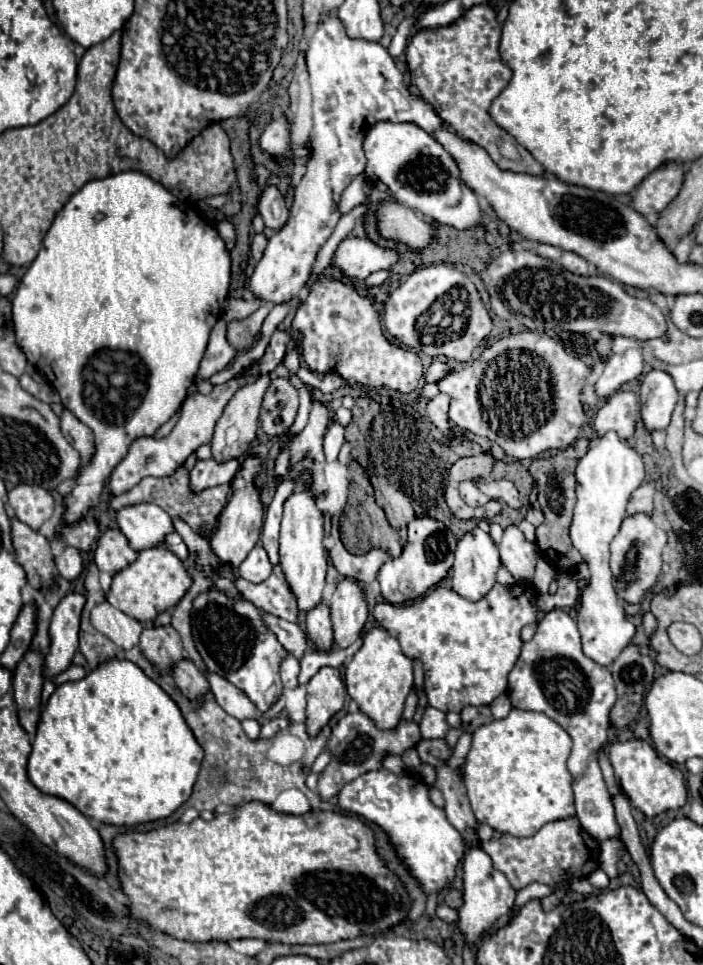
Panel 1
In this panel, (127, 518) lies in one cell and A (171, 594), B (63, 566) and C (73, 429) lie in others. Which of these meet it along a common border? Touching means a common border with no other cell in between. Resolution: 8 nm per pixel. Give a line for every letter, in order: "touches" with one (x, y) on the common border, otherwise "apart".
A: touches (150, 547)
B: apart
C: apart

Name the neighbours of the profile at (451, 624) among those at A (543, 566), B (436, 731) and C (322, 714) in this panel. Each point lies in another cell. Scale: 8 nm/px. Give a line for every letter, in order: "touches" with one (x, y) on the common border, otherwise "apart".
A: touches (535, 587)
B: touches (436, 708)
C: apart

